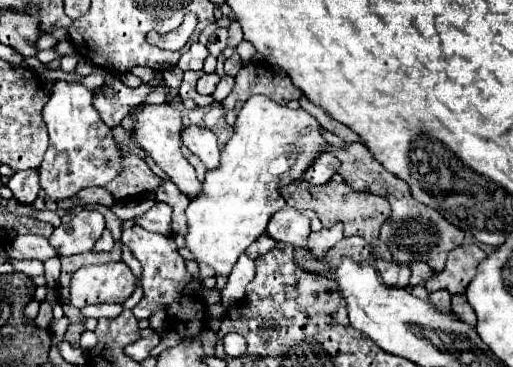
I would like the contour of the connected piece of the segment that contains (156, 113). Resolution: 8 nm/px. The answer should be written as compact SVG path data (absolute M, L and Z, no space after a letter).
M141 104L131 112L131 118L135 120L131 138L133 142L145 150L147 156L155 160L155 164L179 186L181 192L185 192L189 198L195 198L201 192L201 182L195 176L195 168L187 162L187 158L181 154L181 116L179 110L171 104Z

